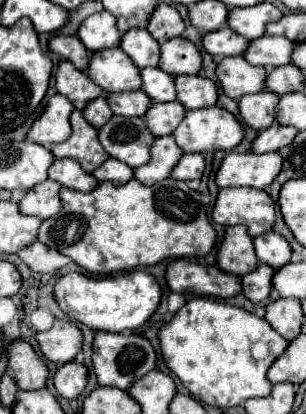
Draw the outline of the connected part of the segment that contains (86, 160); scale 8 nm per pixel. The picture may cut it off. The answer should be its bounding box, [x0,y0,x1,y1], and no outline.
[51,109,109,173]

